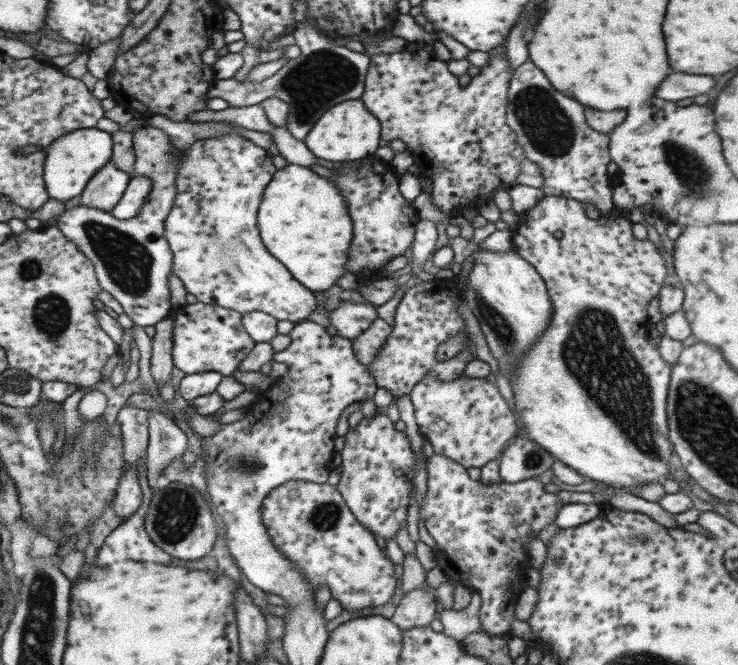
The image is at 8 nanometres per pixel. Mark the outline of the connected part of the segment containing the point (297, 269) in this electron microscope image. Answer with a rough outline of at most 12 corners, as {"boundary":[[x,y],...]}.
{"boundary":[[286,164],[256,224],[317,293],[344,276],[352,220],[340,189]]}

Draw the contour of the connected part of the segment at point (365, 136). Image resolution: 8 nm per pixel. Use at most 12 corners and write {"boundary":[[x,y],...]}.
{"boundary":[[361,100],[324,112],[304,138],[318,158],[361,160],[380,128]]}

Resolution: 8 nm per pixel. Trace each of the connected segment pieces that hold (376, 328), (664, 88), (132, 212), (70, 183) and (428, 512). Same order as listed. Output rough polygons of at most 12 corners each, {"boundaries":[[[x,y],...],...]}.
{"boundaries":[[[382,318],[377,320],[352,347],[356,358],[368,365],[392,333]],[[670,74],[658,96],[678,102],[706,94],[716,86],[712,76]],[[144,176],[130,178],[111,215],[134,218],[151,191]],[[80,128],[48,146],[49,198],[81,196],[112,159],[112,135]],[[434,453],[420,516],[480,623],[511,636],[528,545],[564,502]]]}

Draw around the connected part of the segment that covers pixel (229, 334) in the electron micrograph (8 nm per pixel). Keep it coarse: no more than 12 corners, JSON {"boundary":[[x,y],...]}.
{"boundary":[[175,310],[173,365],[230,376],[256,342],[242,313]]}

